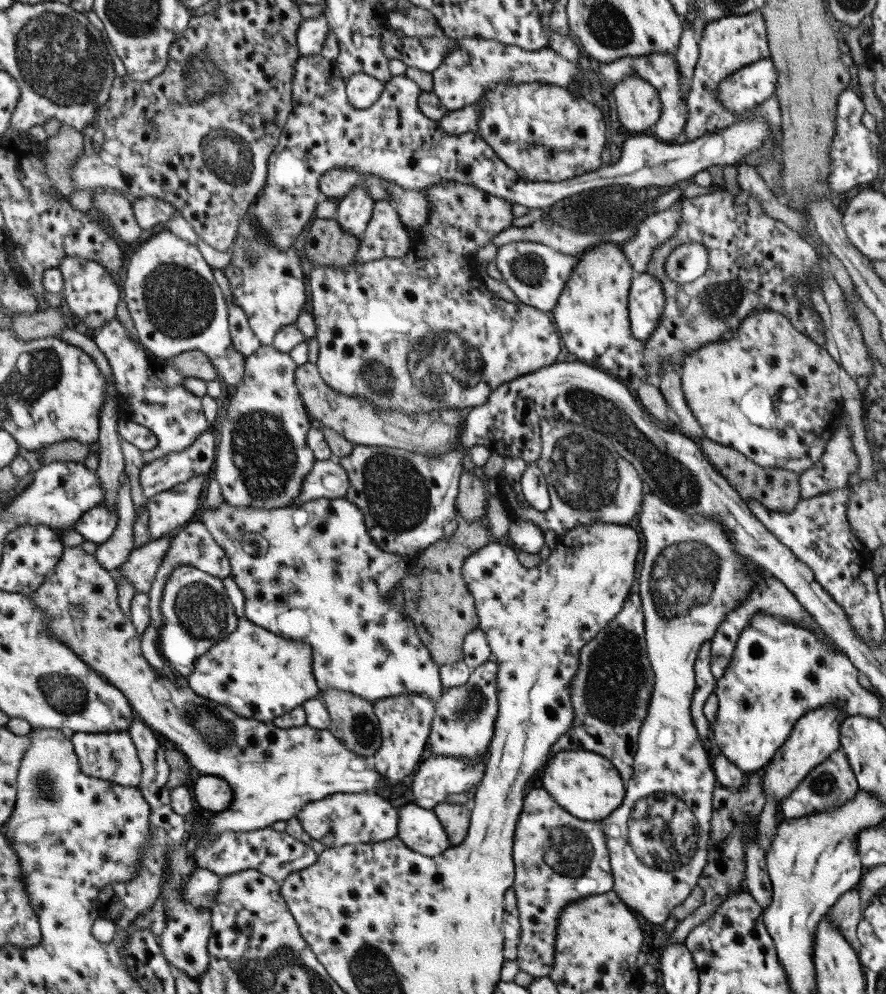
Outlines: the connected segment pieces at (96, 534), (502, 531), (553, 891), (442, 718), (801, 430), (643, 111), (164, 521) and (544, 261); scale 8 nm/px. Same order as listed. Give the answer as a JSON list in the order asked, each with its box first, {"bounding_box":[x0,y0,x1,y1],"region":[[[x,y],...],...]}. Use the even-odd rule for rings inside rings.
[{"bounding_box":[74,505,117,544],"region":[[[103,505],[87,510],[81,518],[74,523],[75,532],[79,532],[84,540],[102,544],[117,526],[117,510],[107,509]]]},{"bounding_box":[400,496,510,667],"region":[[[493,496],[486,501],[483,521],[465,522],[457,511],[455,521],[456,528],[452,535],[427,546],[408,567],[405,577],[400,582],[407,616],[419,640],[430,651],[431,660],[438,667],[462,660],[463,637],[469,631],[477,629],[474,598],[462,577],[463,561],[491,540],[504,541],[509,529],[510,516],[500,499]]]},{"bounding_box":[512,783,612,978],"region":[[[537,783],[528,787],[512,838],[514,890],[519,923],[515,963],[533,978],[548,977],[553,967],[555,929],[562,906],[612,890],[606,838],[600,821],[575,818]]]},{"bounding_box":[428,660,498,764],"region":[[[489,660],[472,669],[461,686],[443,690],[439,700],[434,702],[434,713],[428,734],[429,748],[433,755],[457,760],[463,758],[471,764],[486,756],[498,711],[496,674],[496,662]]]},{"bounding_box":[679,310,843,475],"region":[[[762,310],[747,315],[732,334],[688,352],[679,374],[687,406],[705,437],[744,454],[761,468],[779,468],[798,475],[819,460],[843,412],[837,385],[839,368],[824,346],[801,334],[782,314]],[[783,386],[795,389],[795,400],[785,403],[777,397],[777,389]]]},{"bounding_box":[612,76,661,134],"region":[[[625,76],[612,90],[619,122],[629,132],[645,134],[658,121],[661,103],[655,87]]]},{"bounding_box":[147,475,204,542],"region":[[[201,475],[189,477],[187,482],[175,484],[147,499],[147,542],[175,532],[195,520],[197,500],[204,495],[204,478]]]},{"bounding_box":[494,241,582,312],"region":[[[519,241],[502,244],[497,247],[494,265],[497,267],[503,283],[513,292],[519,302],[547,312],[556,303],[561,289],[582,252],[563,254],[541,243]]]}]

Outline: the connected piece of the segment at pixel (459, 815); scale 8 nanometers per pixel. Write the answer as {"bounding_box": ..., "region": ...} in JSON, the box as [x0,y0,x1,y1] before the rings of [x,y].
{"bounding_box":[432,800,473,846],"region":[[[469,800],[466,804],[443,802],[433,806],[432,811],[444,828],[450,846],[457,846],[466,837],[473,805]]]}

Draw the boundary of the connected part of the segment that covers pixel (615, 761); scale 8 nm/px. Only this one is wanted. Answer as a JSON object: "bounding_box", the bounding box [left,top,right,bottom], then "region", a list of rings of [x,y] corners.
{"bounding_box":[547,589,653,781],"region":[[[634,589],[628,592],[618,614],[602,630],[579,649],[578,667],[571,680],[569,700],[573,722],[565,734],[551,745],[547,762],[560,750],[583,750],[603,756],[613,765],[623,781],[632,775],[633,753],[636,751],[639,727],[647,714],[653,686],[653,671],[647,660],[644,641],[644,617],[640,596]]]}

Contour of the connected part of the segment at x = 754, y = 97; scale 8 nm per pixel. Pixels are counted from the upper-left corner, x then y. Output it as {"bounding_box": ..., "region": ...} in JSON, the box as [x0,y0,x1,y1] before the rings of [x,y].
{"bounding_box":[716,58,777,114],"region":[[[768,58],[759,59],[719,82],[716,100],[729,112],[741,114],[773,96],[777,71]]]}

